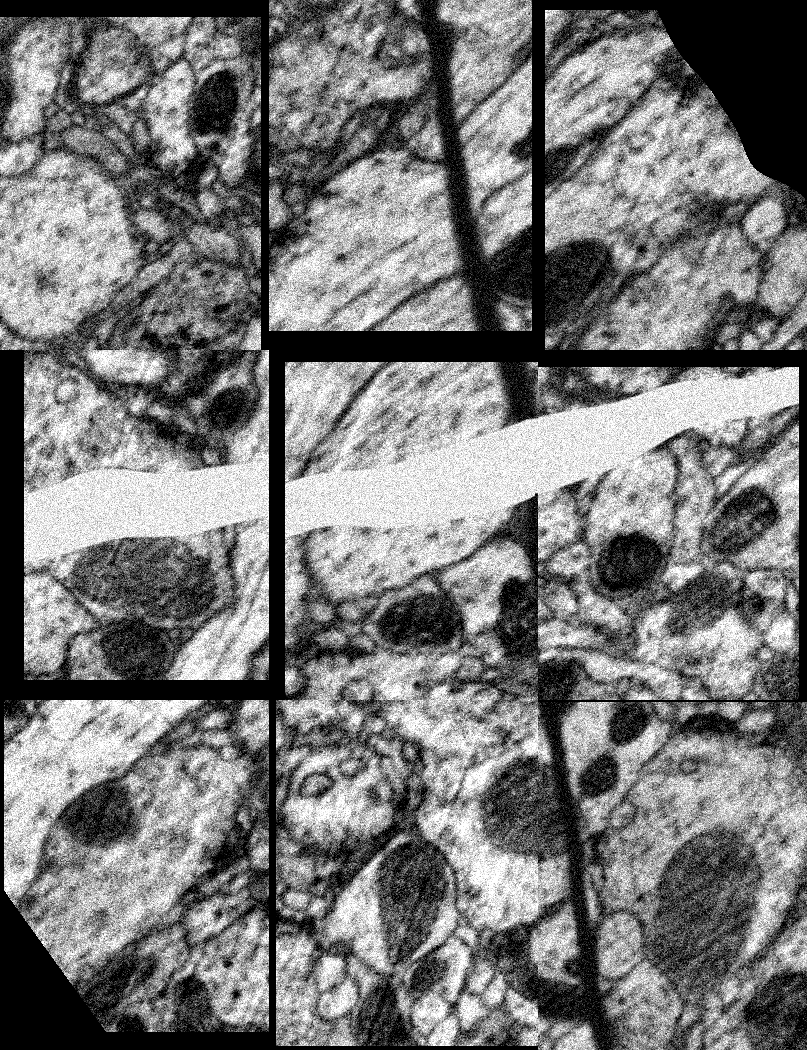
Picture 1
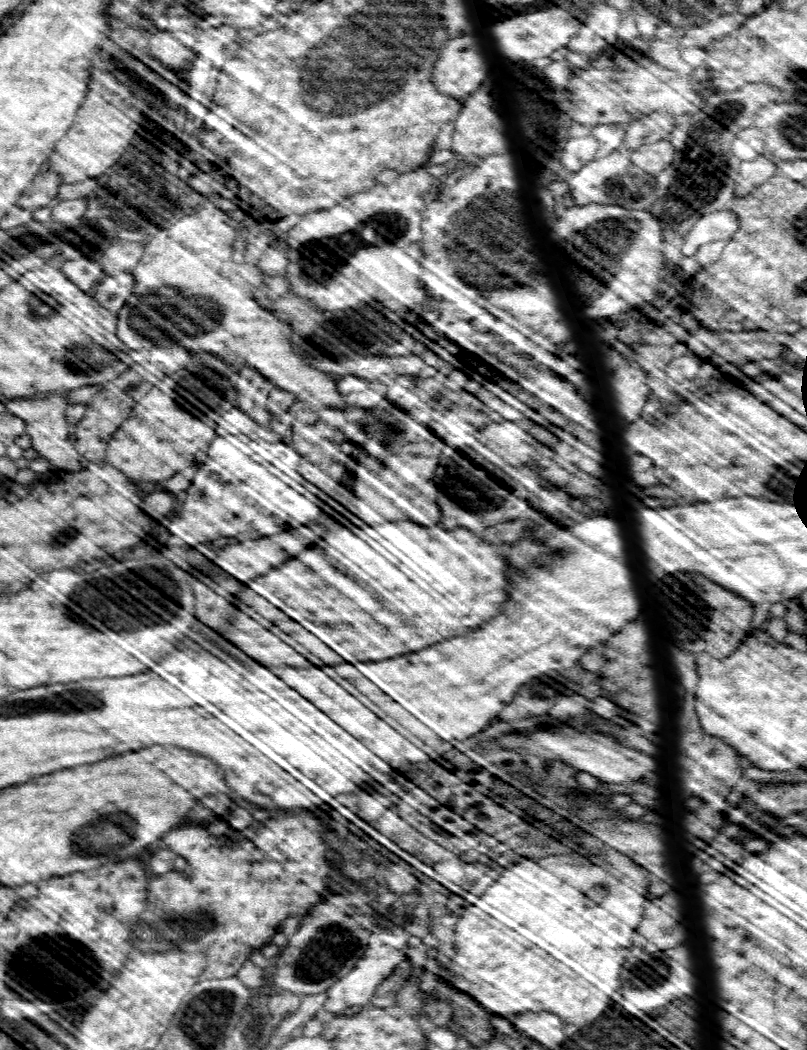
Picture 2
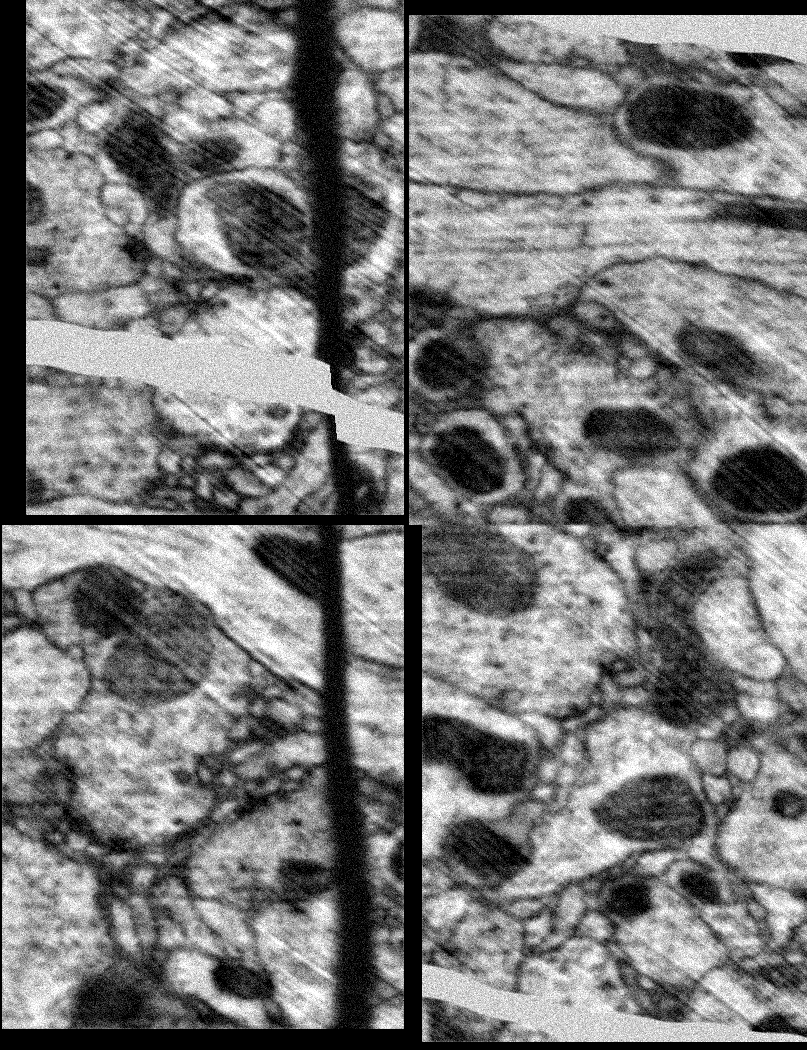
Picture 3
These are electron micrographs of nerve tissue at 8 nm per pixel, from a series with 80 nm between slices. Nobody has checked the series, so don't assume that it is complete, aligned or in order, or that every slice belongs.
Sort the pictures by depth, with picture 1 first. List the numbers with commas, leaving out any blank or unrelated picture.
1, 2, 3

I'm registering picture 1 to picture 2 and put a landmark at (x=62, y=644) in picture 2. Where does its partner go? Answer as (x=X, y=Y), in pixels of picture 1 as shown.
(x=594, y=208)

